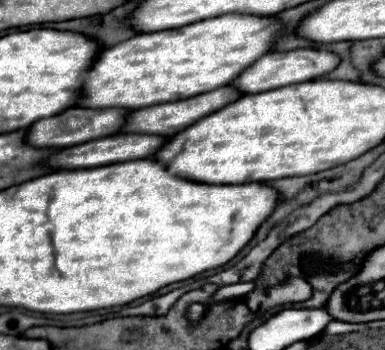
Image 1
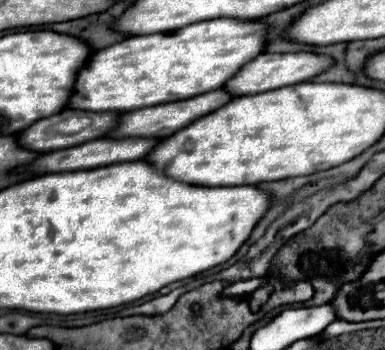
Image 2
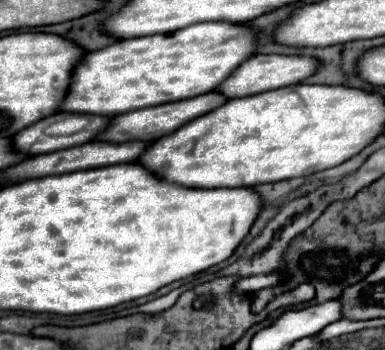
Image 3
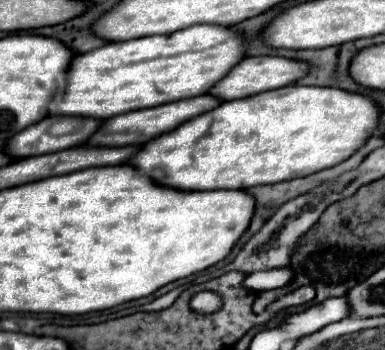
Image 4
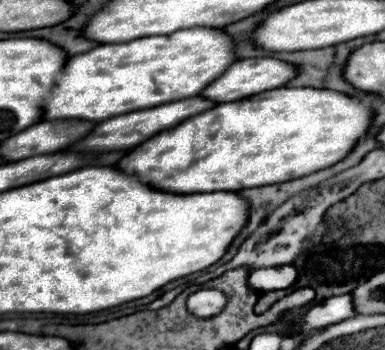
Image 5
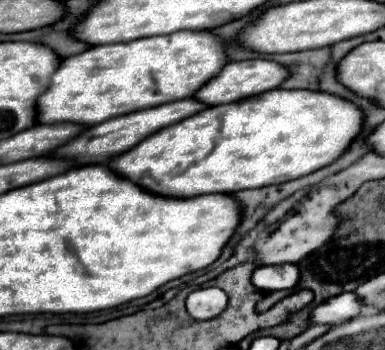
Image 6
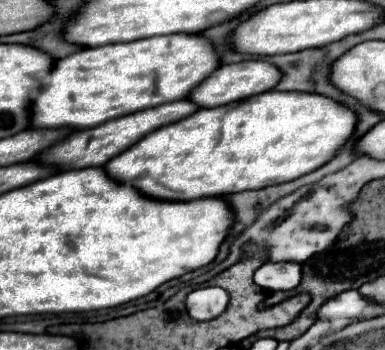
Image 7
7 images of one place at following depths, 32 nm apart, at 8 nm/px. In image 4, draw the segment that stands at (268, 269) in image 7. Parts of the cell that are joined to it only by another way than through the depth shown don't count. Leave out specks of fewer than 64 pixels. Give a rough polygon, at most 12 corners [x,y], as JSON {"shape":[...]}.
{"shape":[[272,268],[246,276],[248,290],[284,288],[294,278],[294,270]]}

